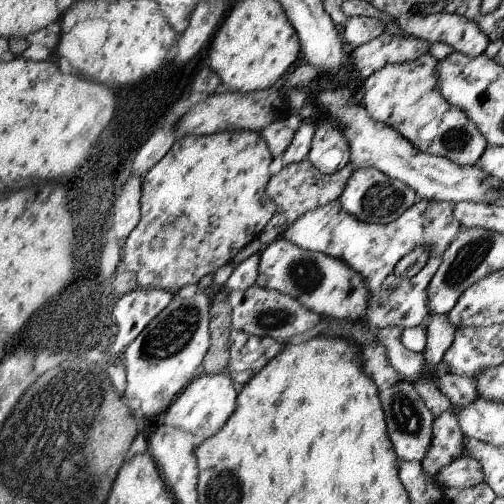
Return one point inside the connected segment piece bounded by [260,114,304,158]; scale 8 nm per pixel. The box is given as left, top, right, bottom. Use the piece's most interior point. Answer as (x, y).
(279, 134)

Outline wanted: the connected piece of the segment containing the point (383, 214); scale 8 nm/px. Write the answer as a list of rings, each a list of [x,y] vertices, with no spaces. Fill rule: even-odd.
[[[367,167],[355,170],[338,202],[344,210],[358,217],[360,221],[389,224],[418,202],[418,194],[402,181],[386,176],[379,169]]]

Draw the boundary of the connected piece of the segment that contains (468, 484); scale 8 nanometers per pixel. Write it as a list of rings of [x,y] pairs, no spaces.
[[[465,454],[452,460],[448,466],[444,466],[436,476],[436,481],[443,489],[446,487],[471,488],[483,483],[484,472],[478,460]]]

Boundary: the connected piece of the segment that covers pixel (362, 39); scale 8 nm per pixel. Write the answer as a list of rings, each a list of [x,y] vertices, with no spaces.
[[[366,16],[348,17],[346,24],[341,28],[343,42],[356,49],[362,44],[368,44],[376,36],[380,36],[385,27],[386,24],[376,18]]]

